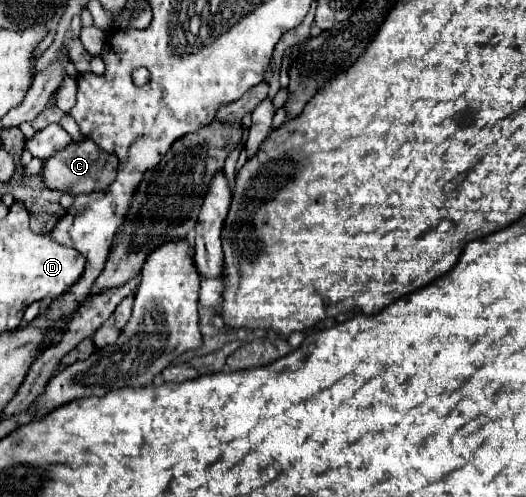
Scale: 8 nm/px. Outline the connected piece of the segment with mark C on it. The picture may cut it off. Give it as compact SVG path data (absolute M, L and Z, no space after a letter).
M91 139L71 143L67 149L57 151L51 159L45 161L43 177L45 177L47 187L59 189L59 191L69 191L71 195L85 195L85 193L101 191L115 179L115 155L105 153Z

